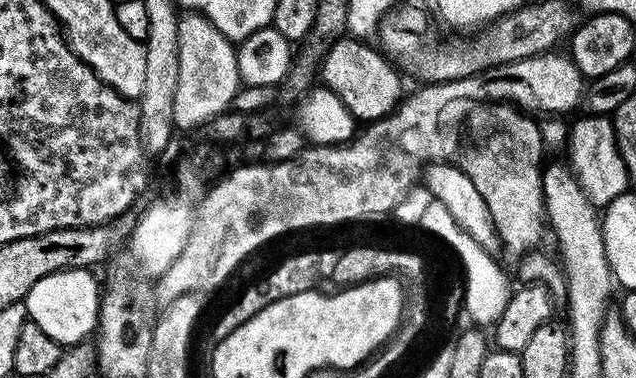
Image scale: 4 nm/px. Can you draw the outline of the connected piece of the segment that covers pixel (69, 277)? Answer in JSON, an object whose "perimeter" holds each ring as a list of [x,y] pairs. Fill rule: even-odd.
{"perimeter":[[[85,268],[57,271],[40,278],[24,299],[29,321],[40,325],[52,340],[63,347],[83,343],[87,339],[85,337],[97,329],[101,293],[100,284],[98,286],[91,274],[93,273]]]}

